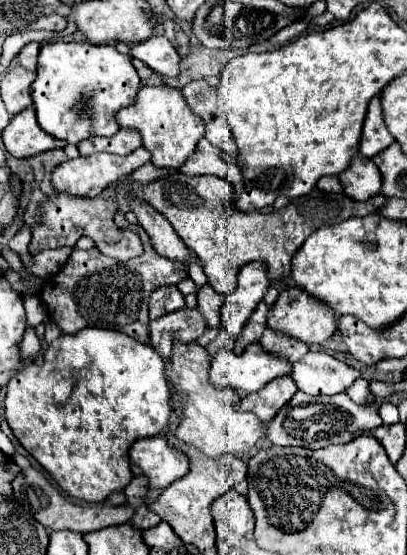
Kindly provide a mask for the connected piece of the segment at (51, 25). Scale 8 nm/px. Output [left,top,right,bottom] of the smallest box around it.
[29,16,67,32]

